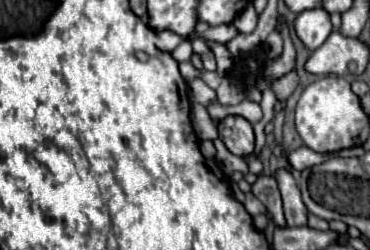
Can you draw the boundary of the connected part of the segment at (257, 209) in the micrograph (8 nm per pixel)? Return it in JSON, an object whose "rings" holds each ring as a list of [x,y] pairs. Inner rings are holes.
{"rings":[[[251,192],[246,194],[243,205],[251,216],[264,214],[266,212],[265,206],[260,201],[258,201],[258,199],[256,199],[256,197],[254,197]]]}

